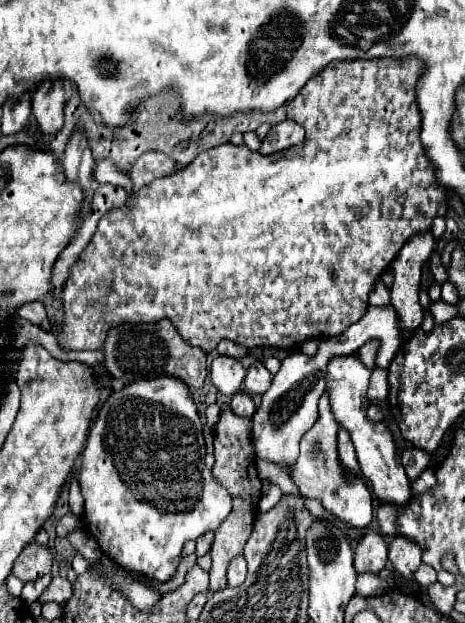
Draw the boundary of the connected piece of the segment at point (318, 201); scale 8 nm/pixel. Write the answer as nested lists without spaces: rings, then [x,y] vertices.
[[[373,58],[373,60],[351,60],[351,62],[333,62],[329,64],[327,68],[323,68],[315,78],[311,78],[303,88],[301,92],[287,104],[287,118],[299,122],[307,136],[305,136],[305,142],[301,146],[293,146],[293,148],[287,148],[285,152],[275,152],[275,154],[269,154],[269,156],[263,156],[259,152],[253,152],[253,150],[241,150],[241,146],[233,146],[233,144],[221,144],[221,146],[215,146],[211,150],[205,150],[201,152],[189,166],[185,166],[183,170],[177,170],[177,174],[171,174],[169,178],[161,178],[157,182],[151,182],[149,186],[143,186],[141,190],[133,190],[129,194],[129,200],[119,206],[119,208],[113,208],[109,210],[101,220],[99,220],[99,226],[97,226],[97,232],[93,234],[89,246],[79,254],[77,262],[71,266],[71,274],[69,274],[69,280],[65,282],[65,288],[63,288],[63,294],[61,294],[61,302],[63,302],[63,320],[59,322],[59,328],[57,328],[57,346],[65,352],[71,352],[71,350],[101,350],[103,348],[103,342],[105,342],[105,334],[109,332],[109,328],[117,326],[117,324],[139,324],[139,322],[159,322],[163,318],[169,318],[177,330],[181,332],[181,336],[191,342],[193,346],[201,346],[205,352],[213,352],[217,348],[217,344],[221,340],[233,340],[237,344],[243,344],[245,348],[261,348],[261,346],[267,346],[267,348],[293,348],[293,346],[299,346],[303,344],[305,340],[311,340],[311,338],[333,338],[333,336],[339,336],[343,334],[353,322],[357,322],[365,310],[369,308],[369,292],[373,290],[375,282],[385,274],[385,270],[389,268],[389,264],[395,260],[395,256],[399,254],[399,250],[403,248],[403,244],[415,236],[415,234],[421,234],[421,232],[429,232],[431,230],[431,224],[433,224],[433,218],[435,216],[445,216],[449,204],[447,204],[447,198],[449,198],[449,190],[445,186],[441,186],[437,182],[437,176],[435,176],[435,168],[433,168],[433,162],[425,156],[425,148],[421,144],[421,112],[419,112],[419,106],[417,106],[417,98],[415,98],[415,88],[417,88],[417,80],[421,76],[421,62],[417,58],[403,58],[403,60],[389,60],[389,58]]]

